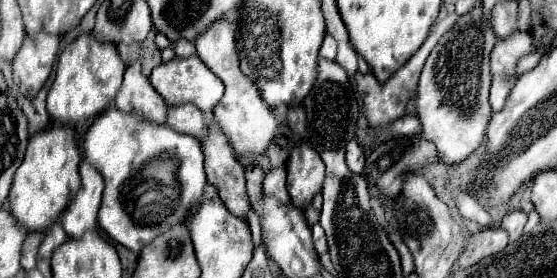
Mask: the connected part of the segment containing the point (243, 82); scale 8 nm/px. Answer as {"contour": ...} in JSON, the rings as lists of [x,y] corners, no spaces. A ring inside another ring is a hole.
{"contour":[[[217,20],[205,34],[201,34],[195,40],[195,46],[197,46],[197,56],[225,84],[225,94],[219,100],[219,104],[215,106],[213,114],[215,114],[215,120],[221,126],[221,130],[231,140],[233,150],[237,154],[247,154],[247,152],[265,154],[265,148],[271,142],[277,124],[275,124],[275,116],[273,116],[271,108],[263,102],[257,84],[249,76],[245,76],[239,68],[239,54],[235,50],[235,28],[231,28],[231,24],[227,20]]]}

